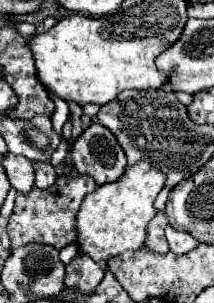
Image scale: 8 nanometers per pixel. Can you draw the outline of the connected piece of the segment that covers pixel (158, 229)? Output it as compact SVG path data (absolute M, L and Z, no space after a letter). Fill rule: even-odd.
M160 211L149 223L147 228L147 238L144 246L149 248L149 250L153 250L153 252L166 254L170 250L168 242L164 236L164 230L166 227L167 216L165 216L164 211Z

